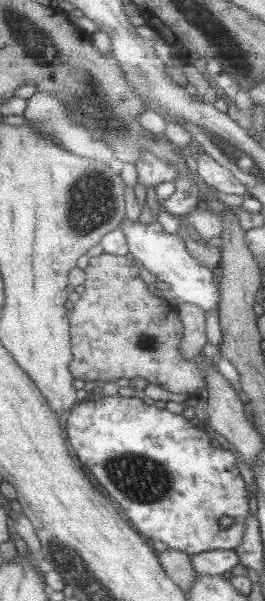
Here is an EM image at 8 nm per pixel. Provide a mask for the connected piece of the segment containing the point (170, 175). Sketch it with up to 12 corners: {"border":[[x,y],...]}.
{"border":[[143,153],[137,169],[148,188],[179,178],[176,166]]}

